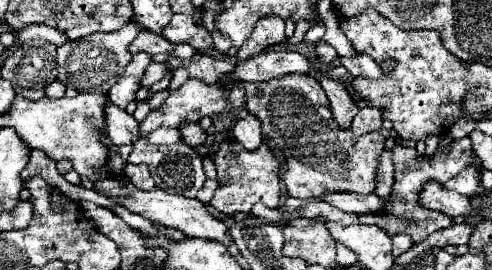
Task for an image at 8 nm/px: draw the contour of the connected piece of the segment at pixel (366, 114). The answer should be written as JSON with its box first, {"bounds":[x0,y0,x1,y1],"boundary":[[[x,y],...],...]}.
{"bounds":[351,105,383,141],"boundary":[[[367,105],[367,107],[359,109],[359,115],[355,115],[355,119],[351,123],[354,132],[353,141],[357,141],[361,135],[365,135],[369,131],[379,131],[381,121],[383,121],[383,109],[381,107]]]}

